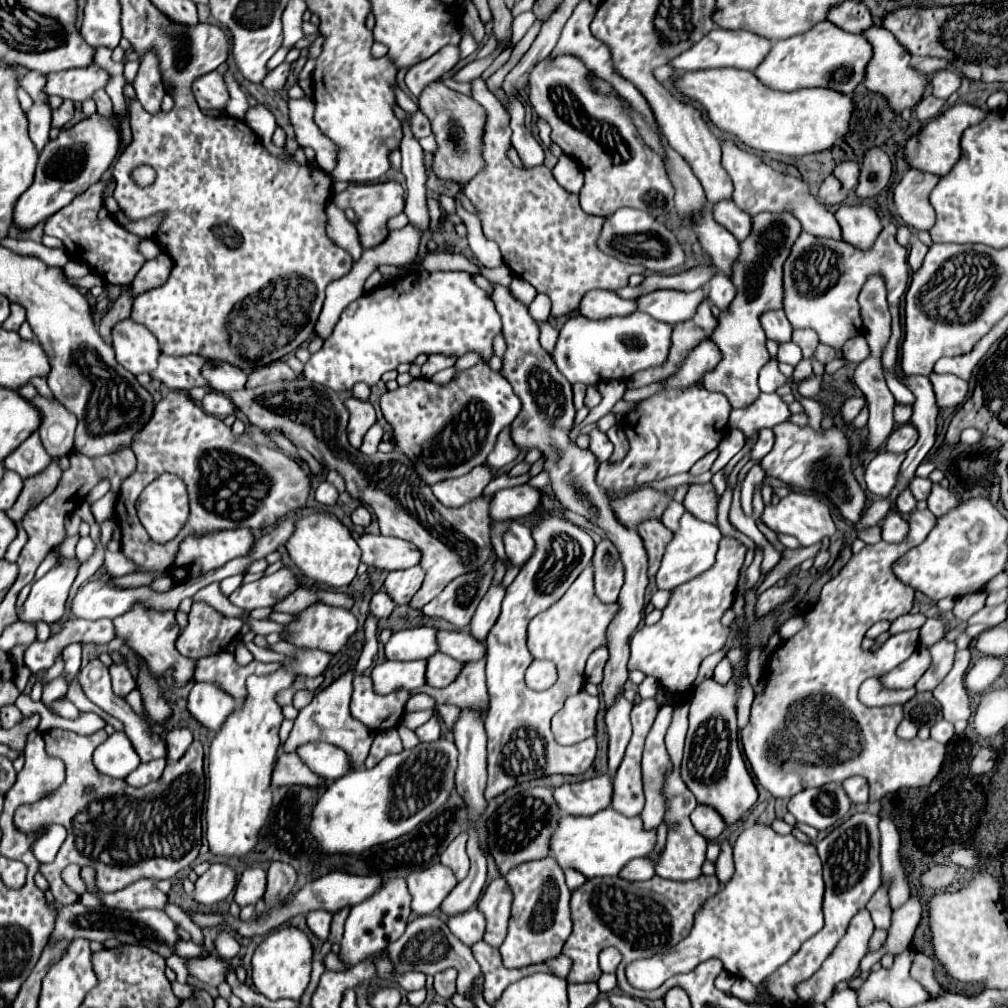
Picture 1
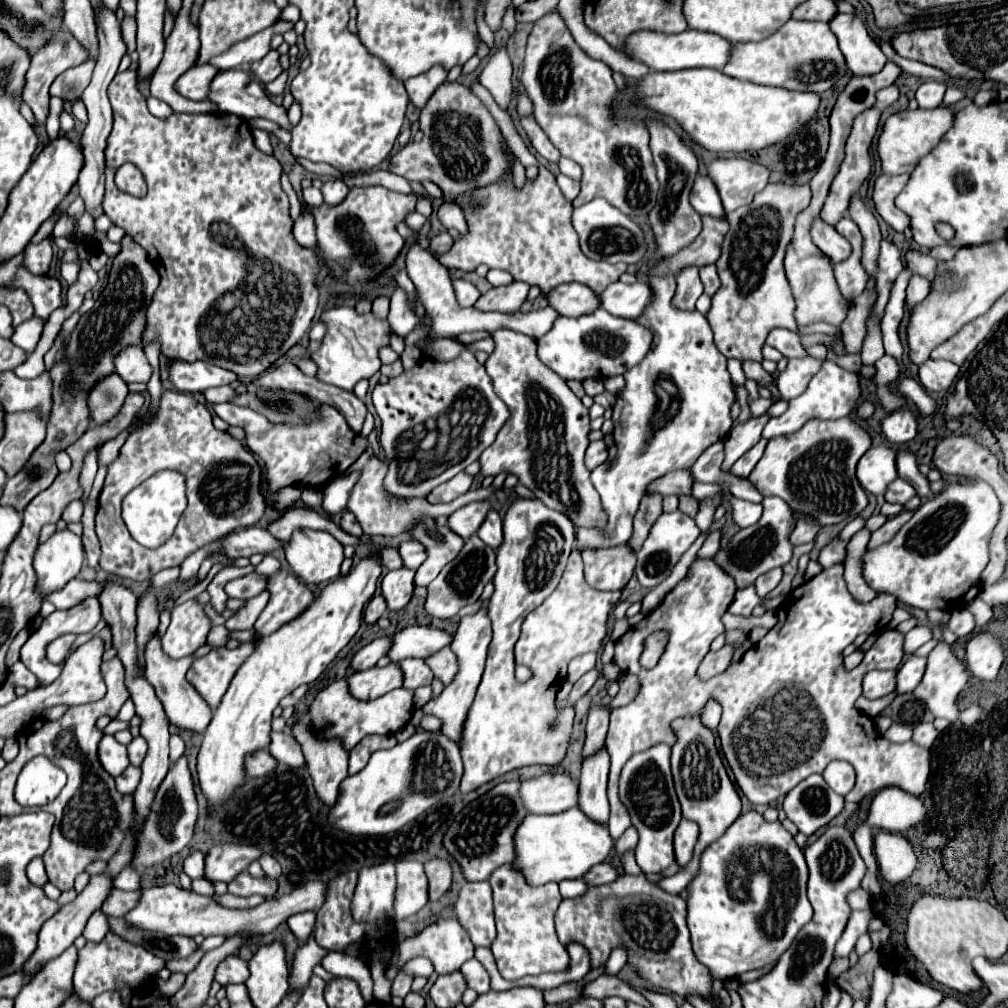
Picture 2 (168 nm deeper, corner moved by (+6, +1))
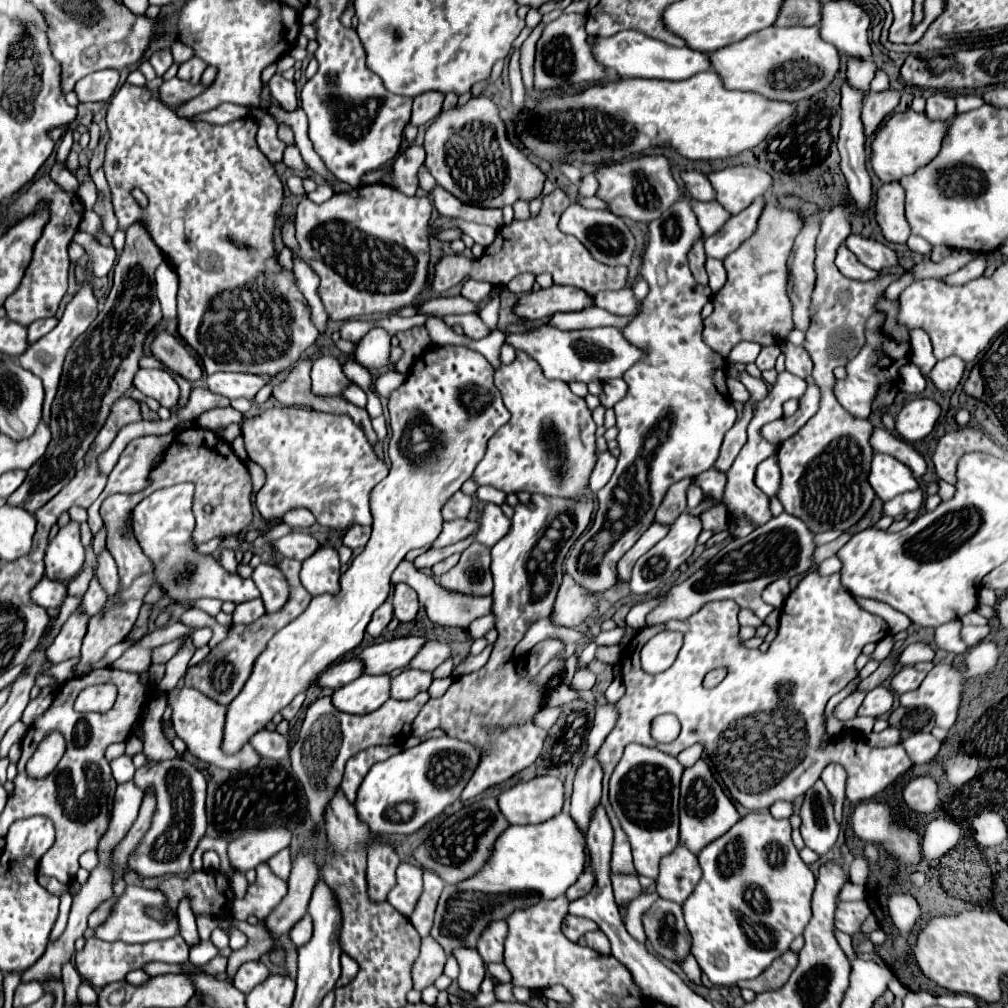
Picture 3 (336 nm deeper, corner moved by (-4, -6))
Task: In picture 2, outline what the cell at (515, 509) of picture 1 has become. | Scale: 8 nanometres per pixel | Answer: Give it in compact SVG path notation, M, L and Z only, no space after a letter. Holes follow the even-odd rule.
M478 501L478 503L468 503L464 507L460 507L458 511L454 511L448 519L448 527L458 533L460 537L468 539L472 535L478 533L480 525L484 523L488 511L492 511L492 503L490 501Z

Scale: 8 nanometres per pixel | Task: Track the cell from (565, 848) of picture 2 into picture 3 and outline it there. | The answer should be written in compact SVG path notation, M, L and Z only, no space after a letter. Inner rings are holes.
M558 814L540 824L508 826L494 842L492 854L486 860L486 864L474 876L470 876L458 884L444 886L442 896L438 900L434 926L432 926L430 934L438 940L438 944L442 944L442 948L448 956L452 954L454 948L460 948L460 946L476 948L476 942L478 942L482 930L488 926L488 922L506 920L516 910L534 906L540 900L552 900L552 898L562 896L566 892L566 888L572 886L576 882L576 878L582 874L584 864L586 864L586 838L578 830L578 826L570 820L568 814Z

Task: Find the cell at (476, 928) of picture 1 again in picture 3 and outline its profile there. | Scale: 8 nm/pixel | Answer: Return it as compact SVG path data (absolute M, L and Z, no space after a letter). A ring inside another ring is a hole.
M458 948L458 952L454 952L454 958L460 964L460 976L458 976L460 988L472 996L478 996L480 984L486 976L482 956L478 956L474 948Z

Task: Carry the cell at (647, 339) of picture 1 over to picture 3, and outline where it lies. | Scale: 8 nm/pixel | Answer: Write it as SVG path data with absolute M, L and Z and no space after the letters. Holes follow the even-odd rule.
M552 324L536 326L524 334L510 334L506 338L516 350L526 352L532 356L546 378L558 378L564 382L580 380L608 380L608 378L622 378L622 374L640 360L642 350L630 346L618 328L592 328L592 330L558 330Z

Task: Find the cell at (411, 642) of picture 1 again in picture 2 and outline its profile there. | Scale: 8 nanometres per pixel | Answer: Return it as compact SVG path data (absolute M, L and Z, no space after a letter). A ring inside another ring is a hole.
M392 637L374 639L372 643L368 643L366 647L362 647L362 649L354 655L354 659L352 659L352 667L354 667L356 671L374 667L376 661L380 661L382 657L388 657L390 647L392 647Z

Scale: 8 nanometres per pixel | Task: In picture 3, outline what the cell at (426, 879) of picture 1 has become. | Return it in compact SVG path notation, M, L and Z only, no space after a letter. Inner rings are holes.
M402 862L396 868L396 884L388 892L388 902L400 914L410 916L418 900L418 894L422 894L422 868L418 868L416 864Z

